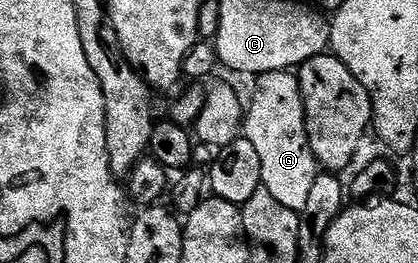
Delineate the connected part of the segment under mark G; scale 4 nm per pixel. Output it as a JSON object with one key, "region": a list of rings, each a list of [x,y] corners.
{"region":[[[283,70],[260,74],[256,81],[251,103],[248,102],[245,111],[243,133],[260,156],[262,186],[283,207],[299,212],[309,200],[310,190],[319,172],[318,161],[308,141],[299,78],[294,72]]]}

